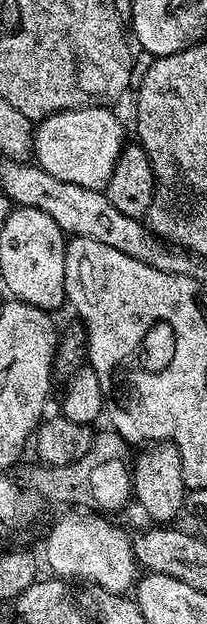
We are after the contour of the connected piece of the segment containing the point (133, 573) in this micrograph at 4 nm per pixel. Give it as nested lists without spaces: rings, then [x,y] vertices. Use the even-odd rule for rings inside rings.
[[[66,513],[62,520],[46,535],[46,563],[51,567],[53,574],[59,579],[75,581],[74,579],[87,579],[98,587],[103,587],[103,592],[111,595],[126,595],[138,582],[140,568],[138,560],[134,558],[134,540],[125,535],[114,523],[109,523],[109,518],[98,513]]]

